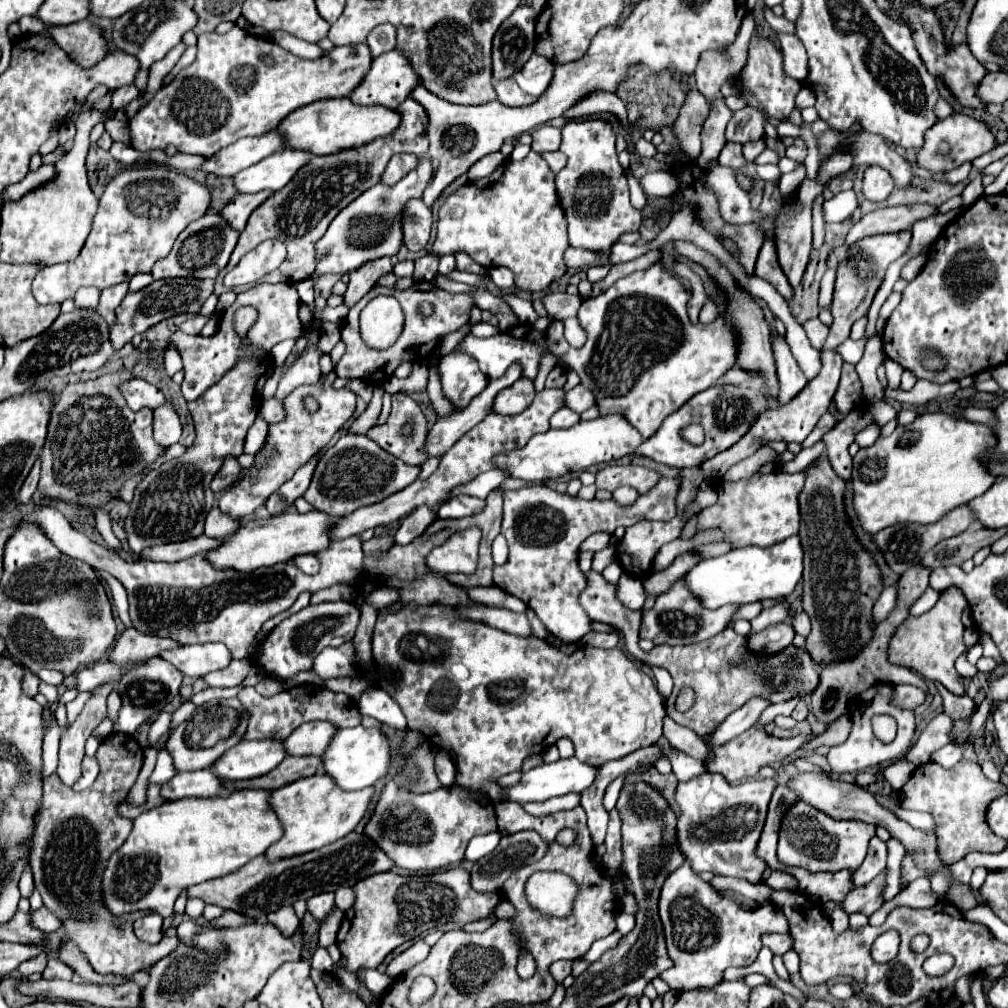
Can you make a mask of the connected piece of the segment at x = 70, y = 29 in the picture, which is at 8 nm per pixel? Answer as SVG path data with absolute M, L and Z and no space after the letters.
M88 21L62 25L58 29L50 29L50 33L60 49L64 49L68 57L72 57L84 69L96 65L106 55L106 41L100 29Z

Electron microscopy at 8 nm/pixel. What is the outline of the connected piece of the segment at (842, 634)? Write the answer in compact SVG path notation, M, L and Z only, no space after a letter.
M826 453L806 467L806 483L798 495L800 541L804 549L804 593L802 607L812 619L806 651L814 661L832 663L858 655L870 637L874 601L882 593L880 569L856 541L844 517L844 481L834 473Z

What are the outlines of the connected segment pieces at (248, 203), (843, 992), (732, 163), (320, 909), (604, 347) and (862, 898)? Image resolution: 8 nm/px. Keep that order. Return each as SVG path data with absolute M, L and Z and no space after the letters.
M262 191L262 193L252 193L252 195L236 195L232 197L220 211L218 215L236 231L242 231L246 227L246 221L250 217L250 213L262 205L262 201L266 201L266 197L270 197L270 191Z
M837 982L828 985L828 991L838 999L848 999L855 994L853 986L849 982Z
M726 143L722 153L720 153L720 157L718 157L718 163L738 171L746 163L744 155L742 155L742 145L740 143Z
M322 893L308 899L308 911L318 921L322 921L330 913L332 907L334 907L334 893Z
M662 261L652 265L648 271L636 271L624 279L618 279L608 291L600 293L598 297L584 299L580 307L580 325L588 333L588 341L584 347L574 349L566 343L562 337L562 323L552 321L548 325L548 333L536 331L534 325L514 325L508 331L502 331L494 337L474 337L468 335L462 343L462 351L470 353L478 363L480 369L490 377L498 379L502 377L510 365L518 363L522 367L522 377L526 379L536 379L538 369L540 369L540 359L542 355L550 353L554 355L560 363L564 363L568 369L578 373L580 383L590 389L596 397L596 405L600 409L600 415L622 415L626 421L640 431L640 435L646 439L650 437L670 415L674 409L682 407L690 397L696 393L712 387L728 369L734 367L734 357L736 357L736 345L738 337L734 335L732 327L726 325L726 321L716 319L710 325L692 325L688 315L686 315L686 303L690 299L690 291L684 289L684 285L672 277L670 271L664 269Z
M880 873L870 885L862 887L862 889L854 889L848 893L848 897L840 903L840 907L846 911L846 915L850 913L864 913L866 917L870 917L880 905L882 905L882 889L884 889L884 873Z

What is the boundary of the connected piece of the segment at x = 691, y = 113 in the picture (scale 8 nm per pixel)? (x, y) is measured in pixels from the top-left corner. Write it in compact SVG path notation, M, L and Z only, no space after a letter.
M692 87L688 91L686 101L680 107L678 119L676 119L674 127L672 127L672 133L676 137L678 147L690 159L696 159L700 155L700 151L702 151L700 129L702 129L702 123L708 117L708 111L710 111L710 101L696 87Z

